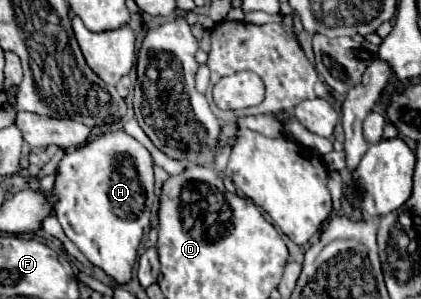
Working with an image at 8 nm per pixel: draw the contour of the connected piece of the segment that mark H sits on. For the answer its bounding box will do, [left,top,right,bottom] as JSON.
[54,131,156,283]

